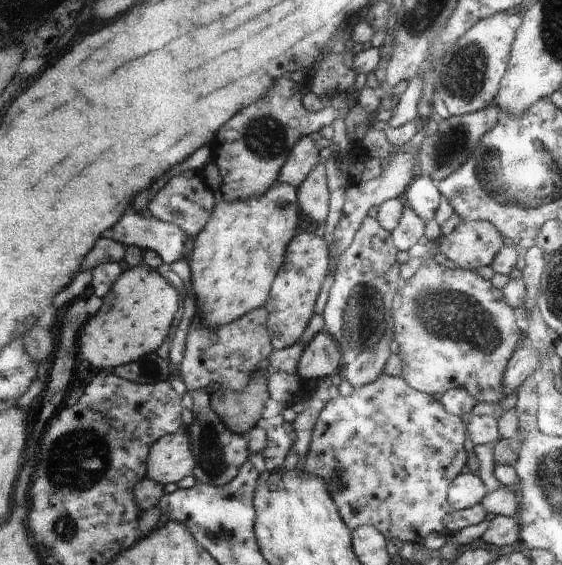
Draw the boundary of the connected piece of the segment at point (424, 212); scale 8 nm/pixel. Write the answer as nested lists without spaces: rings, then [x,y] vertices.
[[[419,175],[409,185],[407,203],[411,205],[411,209],[415,211],[415,215],[419,219],[423,219],[423,223],[427,223],[429,219],[433,219],[433,215],[437,211],[439,197],[441,197],[441,193],[437,191],[437,185],[429,177],[421,177]]]

